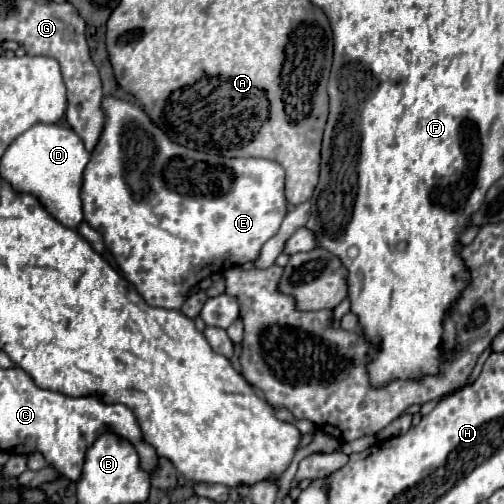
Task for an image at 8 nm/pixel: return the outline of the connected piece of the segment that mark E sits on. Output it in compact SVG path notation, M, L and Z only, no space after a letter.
M104 97L102 99L102 111L104 111L104 129L100 133L98 145L92 151L92 157L84 169L82 177L82 189L80 189L80 199L82 199L82 211L84 211L84 221L96 229L104 237L106 249L112 253L116 265L122 269L124 279L136 287L136 291L142 295L142 299L148 305L156 307L166 307L166 309L180 309L184 303L184 295L188 289L198 285L204 277L214 275L218 271L226 271L238 265L244 265L248 261L254 261L260 255L262 245L276 235L280 229L282 219L286 217L286 197L284 197L284 169L276 161L268 159L228 159L222 155L210 155L202 151L194 151L188 147L182 147L174 143L144 111L140 103L134 101L124 101L116 97Z

